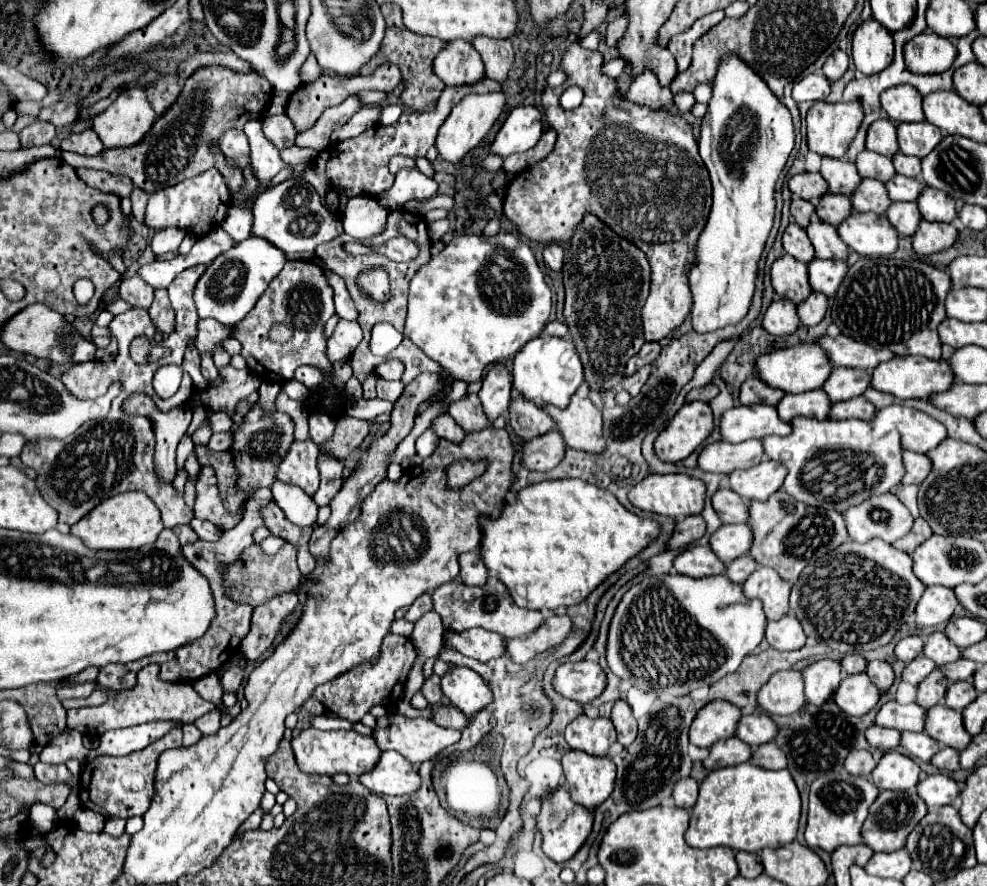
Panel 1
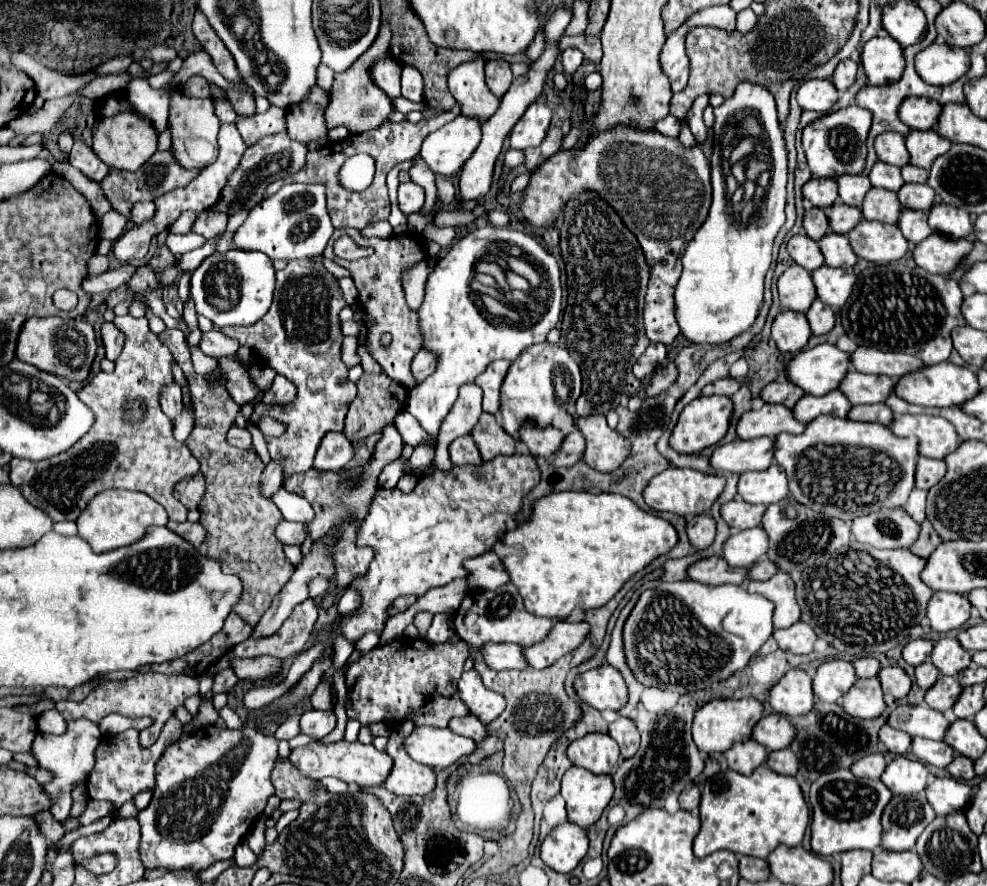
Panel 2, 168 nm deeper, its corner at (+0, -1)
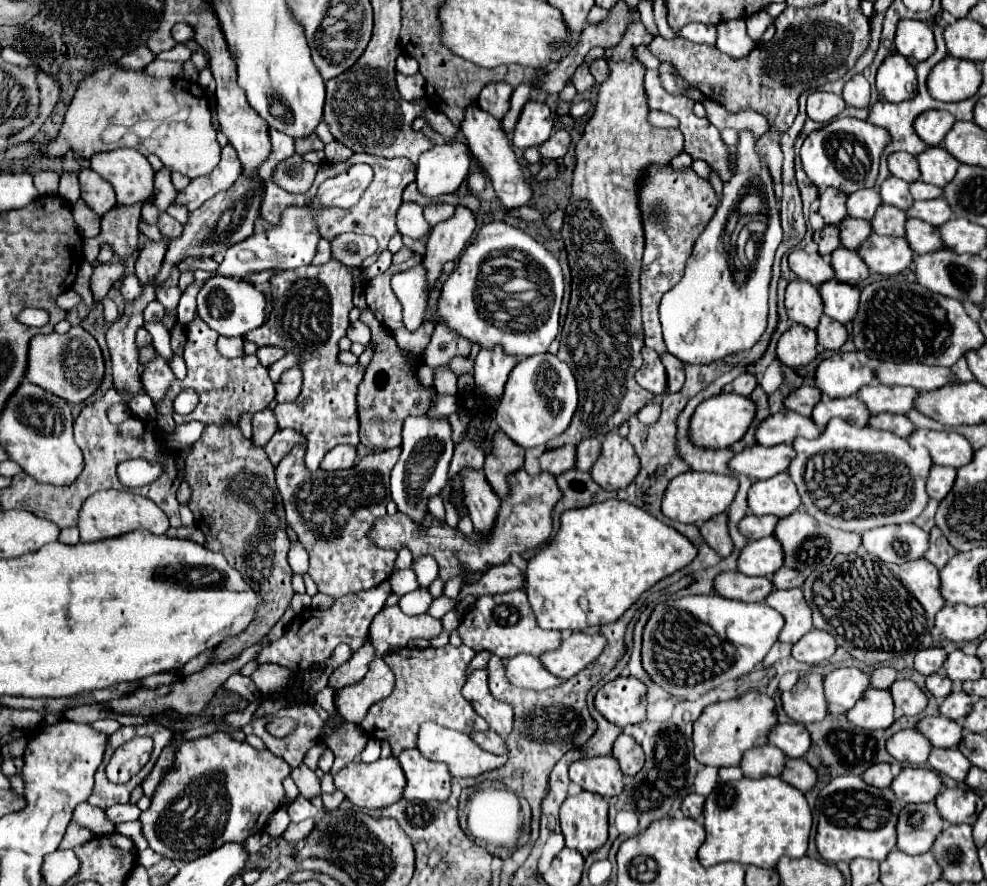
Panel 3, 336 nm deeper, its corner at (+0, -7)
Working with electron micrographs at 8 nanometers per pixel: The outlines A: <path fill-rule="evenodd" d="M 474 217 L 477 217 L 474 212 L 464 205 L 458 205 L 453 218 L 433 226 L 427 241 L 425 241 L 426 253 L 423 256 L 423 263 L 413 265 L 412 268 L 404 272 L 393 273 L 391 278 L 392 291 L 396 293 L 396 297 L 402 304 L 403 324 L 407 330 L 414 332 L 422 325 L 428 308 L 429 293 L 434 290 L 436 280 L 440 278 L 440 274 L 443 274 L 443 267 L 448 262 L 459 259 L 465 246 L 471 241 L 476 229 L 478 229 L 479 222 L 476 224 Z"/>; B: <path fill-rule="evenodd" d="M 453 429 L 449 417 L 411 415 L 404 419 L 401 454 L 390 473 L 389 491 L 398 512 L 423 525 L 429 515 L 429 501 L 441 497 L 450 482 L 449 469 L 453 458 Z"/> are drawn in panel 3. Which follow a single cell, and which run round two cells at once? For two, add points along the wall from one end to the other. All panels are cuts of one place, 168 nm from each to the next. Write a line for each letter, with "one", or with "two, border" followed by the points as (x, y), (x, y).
A: two, border (423, 263), (424, 283), (429, 292)
B: one

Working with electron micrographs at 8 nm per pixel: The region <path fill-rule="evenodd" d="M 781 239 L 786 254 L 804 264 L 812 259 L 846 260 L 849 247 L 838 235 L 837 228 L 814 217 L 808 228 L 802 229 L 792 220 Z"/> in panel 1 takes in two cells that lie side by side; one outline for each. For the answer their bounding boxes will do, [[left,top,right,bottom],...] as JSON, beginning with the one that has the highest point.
[[806,217,849,260],[781,220,815,264]]

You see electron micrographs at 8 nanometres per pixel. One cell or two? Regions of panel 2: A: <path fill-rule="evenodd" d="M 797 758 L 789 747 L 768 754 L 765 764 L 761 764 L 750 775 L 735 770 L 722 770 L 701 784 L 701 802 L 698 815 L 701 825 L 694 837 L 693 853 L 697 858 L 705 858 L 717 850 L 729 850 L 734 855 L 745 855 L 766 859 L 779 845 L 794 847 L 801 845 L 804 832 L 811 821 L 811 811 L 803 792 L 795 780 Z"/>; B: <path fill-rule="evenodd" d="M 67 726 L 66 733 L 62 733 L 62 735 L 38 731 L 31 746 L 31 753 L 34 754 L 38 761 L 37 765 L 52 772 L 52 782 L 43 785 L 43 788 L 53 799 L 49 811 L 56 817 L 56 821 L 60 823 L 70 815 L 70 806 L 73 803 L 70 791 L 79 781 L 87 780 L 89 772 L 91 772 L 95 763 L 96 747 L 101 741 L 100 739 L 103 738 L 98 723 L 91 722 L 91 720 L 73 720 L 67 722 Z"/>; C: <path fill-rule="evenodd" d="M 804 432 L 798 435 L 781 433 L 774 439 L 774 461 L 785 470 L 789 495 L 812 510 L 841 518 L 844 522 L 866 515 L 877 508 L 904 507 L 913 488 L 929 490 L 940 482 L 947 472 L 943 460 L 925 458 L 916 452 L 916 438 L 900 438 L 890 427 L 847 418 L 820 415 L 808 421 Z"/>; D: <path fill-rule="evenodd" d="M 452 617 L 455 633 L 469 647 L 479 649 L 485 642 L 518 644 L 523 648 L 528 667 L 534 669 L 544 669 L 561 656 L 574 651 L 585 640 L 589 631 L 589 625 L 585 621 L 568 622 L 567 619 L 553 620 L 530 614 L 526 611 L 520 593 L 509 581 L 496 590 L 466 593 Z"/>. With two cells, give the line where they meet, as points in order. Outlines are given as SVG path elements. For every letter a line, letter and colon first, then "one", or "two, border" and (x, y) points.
A: two, border (764, 765), (778, 773), (794, 777)
B: one
C: two, border (918, 458), (914, 468), (915, 487)
D: two, border (555, 620), (553, 626), (542, 639), (523, 648)

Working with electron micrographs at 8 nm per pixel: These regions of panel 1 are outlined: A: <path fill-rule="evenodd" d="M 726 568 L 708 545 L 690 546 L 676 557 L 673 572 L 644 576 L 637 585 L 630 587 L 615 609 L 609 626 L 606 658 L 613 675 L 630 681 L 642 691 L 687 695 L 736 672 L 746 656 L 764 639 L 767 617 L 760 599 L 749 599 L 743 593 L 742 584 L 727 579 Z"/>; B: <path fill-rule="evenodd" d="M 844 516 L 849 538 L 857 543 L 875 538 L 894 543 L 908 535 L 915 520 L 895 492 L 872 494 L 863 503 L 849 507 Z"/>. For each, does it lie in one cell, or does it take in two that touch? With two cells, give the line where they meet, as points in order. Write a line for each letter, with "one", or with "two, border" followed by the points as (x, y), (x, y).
A: two, border (674, 571), (694, 578), (724, 575)
B: one

